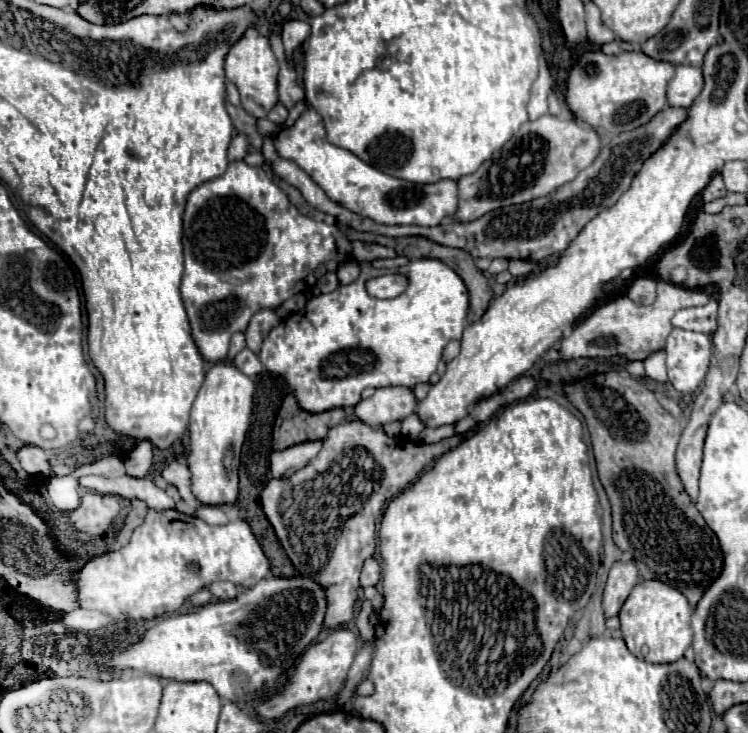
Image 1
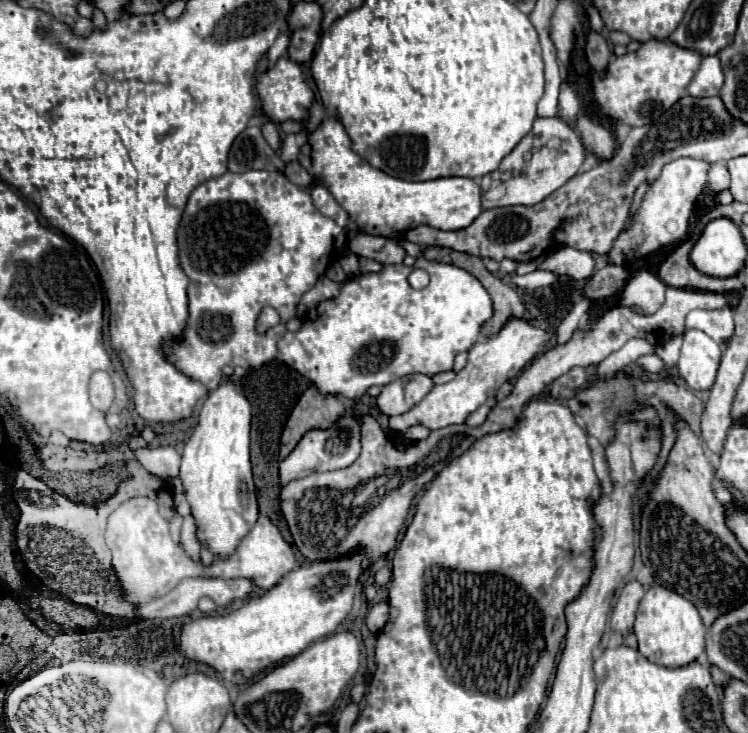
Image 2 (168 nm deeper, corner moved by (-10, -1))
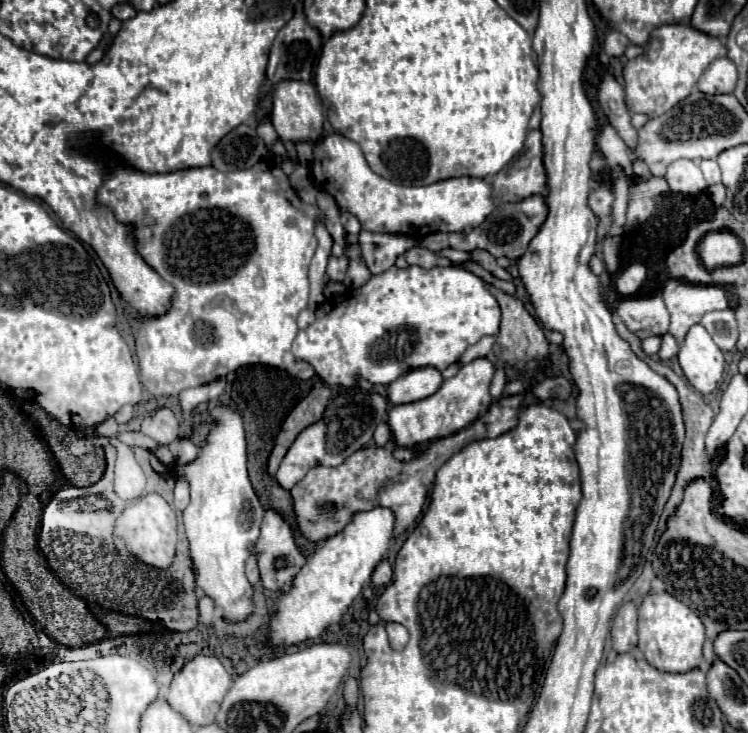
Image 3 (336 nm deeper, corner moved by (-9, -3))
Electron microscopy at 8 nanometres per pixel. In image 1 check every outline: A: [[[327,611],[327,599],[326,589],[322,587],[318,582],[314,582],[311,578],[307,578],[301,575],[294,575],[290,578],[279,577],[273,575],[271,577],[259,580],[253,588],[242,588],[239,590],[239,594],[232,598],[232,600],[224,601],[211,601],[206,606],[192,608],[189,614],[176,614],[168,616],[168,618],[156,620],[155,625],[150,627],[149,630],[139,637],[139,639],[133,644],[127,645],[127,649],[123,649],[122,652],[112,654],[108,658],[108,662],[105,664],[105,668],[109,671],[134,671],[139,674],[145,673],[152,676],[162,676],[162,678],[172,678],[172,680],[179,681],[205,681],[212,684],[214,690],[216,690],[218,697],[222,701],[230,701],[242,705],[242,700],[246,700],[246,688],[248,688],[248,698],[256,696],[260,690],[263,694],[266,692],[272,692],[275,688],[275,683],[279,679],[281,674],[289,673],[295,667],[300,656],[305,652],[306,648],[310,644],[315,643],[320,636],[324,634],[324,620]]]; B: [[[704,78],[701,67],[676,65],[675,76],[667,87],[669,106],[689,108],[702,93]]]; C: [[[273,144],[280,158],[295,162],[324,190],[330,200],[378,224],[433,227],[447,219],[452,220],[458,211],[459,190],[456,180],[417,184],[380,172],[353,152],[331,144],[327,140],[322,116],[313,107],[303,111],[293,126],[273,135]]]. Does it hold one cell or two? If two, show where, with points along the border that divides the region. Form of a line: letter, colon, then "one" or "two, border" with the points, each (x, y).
A: one
B: one
C: one

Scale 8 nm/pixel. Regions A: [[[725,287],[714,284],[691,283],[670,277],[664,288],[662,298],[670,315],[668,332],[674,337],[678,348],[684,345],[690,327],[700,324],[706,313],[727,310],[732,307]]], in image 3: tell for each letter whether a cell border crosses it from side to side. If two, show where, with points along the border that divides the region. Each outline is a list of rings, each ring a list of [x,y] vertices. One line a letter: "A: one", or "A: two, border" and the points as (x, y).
A: one

